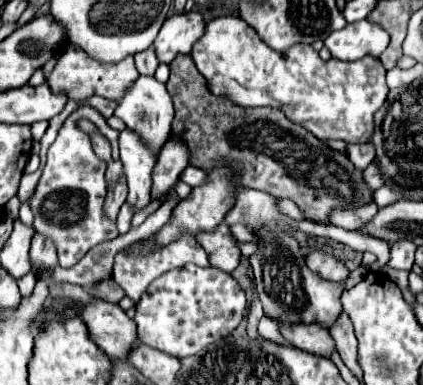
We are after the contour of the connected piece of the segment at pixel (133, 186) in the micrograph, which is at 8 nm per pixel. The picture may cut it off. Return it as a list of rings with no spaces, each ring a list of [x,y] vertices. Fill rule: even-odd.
[[[127,128],[120,132],[119,149],[121,149],[121,163],[123,163],[123,173],[129,185],[129,195],[127,203],[135,209],[141,211],[143,207],[149,205],[151,197],[151,171],[157,161],[157,157],[149,151],[143,149],[139,143],[137,133],[127,133]]]

